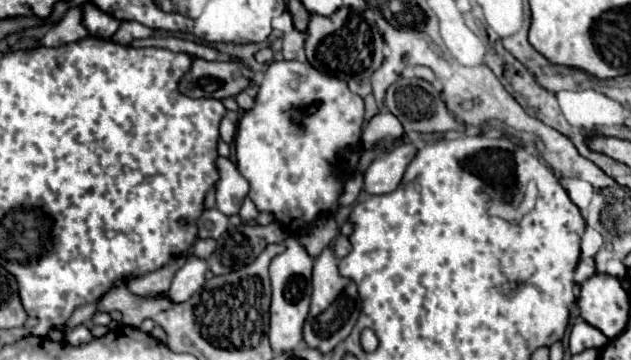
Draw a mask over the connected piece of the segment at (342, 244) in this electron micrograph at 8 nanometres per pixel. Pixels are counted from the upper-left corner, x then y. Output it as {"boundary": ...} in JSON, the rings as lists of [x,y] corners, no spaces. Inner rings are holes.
{"boundary":[[[339,235],[339,237],[335,239],[335,243],[333,243],[333,253],[335,253],[335,257],[337,257],[337,259],[345,257],[345,255],[349,253],[349,249],[351,249],[349,239],[347,239],[347,237],[343,237],[343,235]]]}

